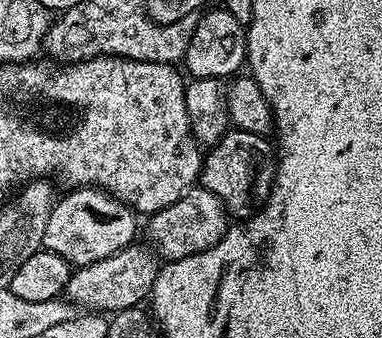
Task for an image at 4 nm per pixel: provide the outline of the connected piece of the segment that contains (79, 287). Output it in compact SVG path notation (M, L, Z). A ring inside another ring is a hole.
M131 245L112 253L112 257L104 257L104 261L92 261L92 265L71 270L65 298L90 313L113 313L145 304L158 276L160 259L149 246L138 246Z

